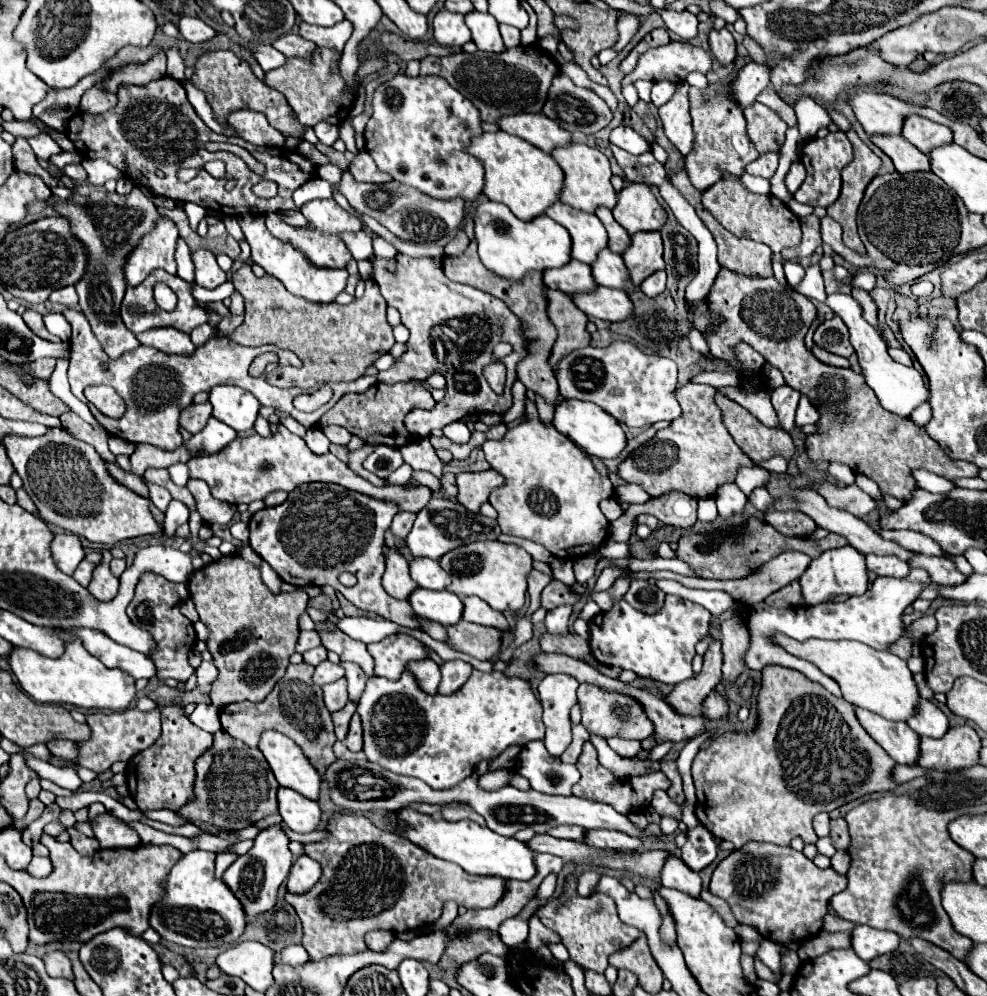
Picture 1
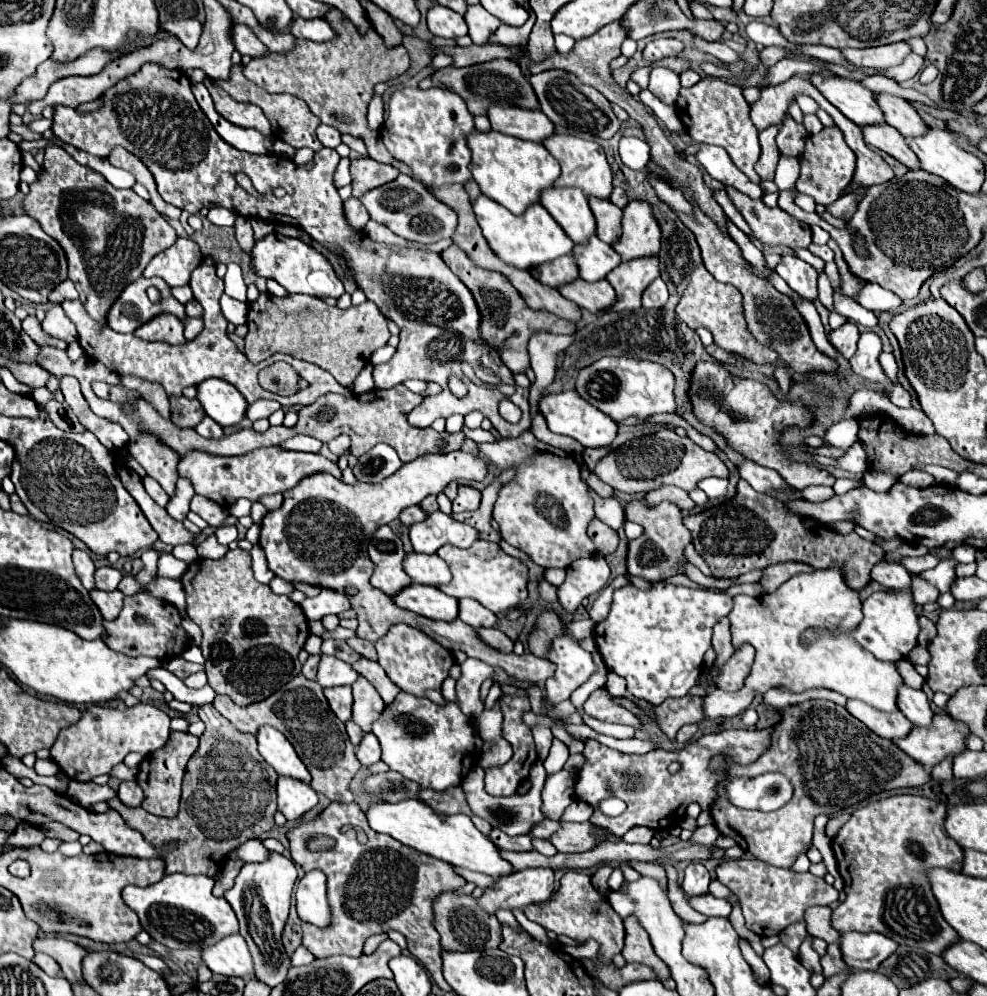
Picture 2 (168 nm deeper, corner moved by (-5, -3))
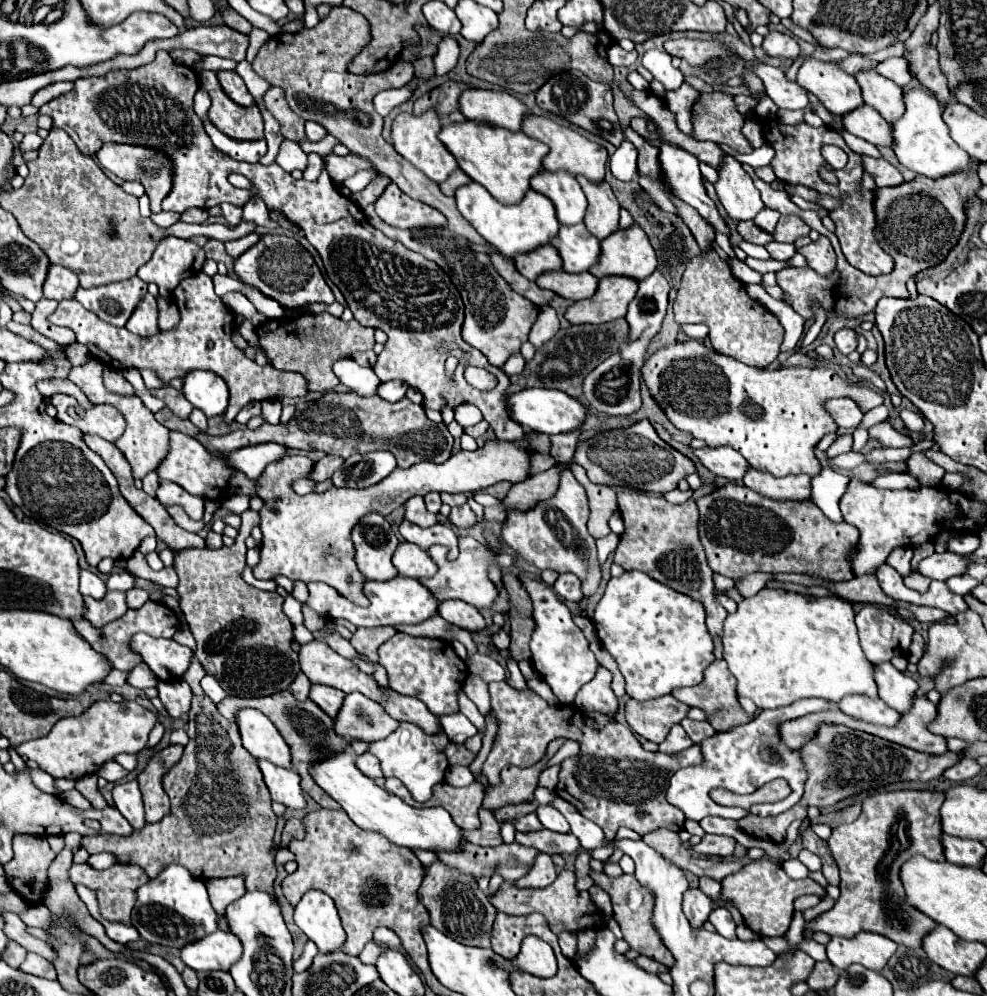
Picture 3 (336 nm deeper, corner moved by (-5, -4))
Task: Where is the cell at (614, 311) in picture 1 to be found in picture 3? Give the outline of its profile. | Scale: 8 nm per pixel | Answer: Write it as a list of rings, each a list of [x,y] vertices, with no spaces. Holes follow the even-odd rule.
[[[543,272],[535,280],[541,288],[555,292],[557,296],[569,298],[569,300],[583,300],[587,296],[593,296],[597,290],[597,278],[589,272],[569,274],[569,272]]]

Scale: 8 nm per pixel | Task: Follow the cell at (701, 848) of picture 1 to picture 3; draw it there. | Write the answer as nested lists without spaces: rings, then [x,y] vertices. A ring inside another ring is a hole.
[[[699,888],[685,892],[683,912],[685,912],[691,928],[695,928],[695,930],[703,928],[703,924],[709,920],[711,910],[713,910],[713,902]]]

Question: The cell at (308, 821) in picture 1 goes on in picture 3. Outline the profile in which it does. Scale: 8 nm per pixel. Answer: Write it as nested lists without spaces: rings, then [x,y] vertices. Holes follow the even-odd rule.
[[[257,760],[257,764],[275,802],[285,804],[287,808],[305,808],[305,798],[299,784],[301,778],[295,770],[275,766],[269,760]]]

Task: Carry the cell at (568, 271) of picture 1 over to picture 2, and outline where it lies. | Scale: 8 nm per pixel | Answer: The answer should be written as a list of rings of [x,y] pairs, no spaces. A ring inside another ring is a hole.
[[[565,255],[553,263],[545,263],[541,267],[533,267],[529,271],[537,281],[541,281],[543,285],[555,287],[555,289],[579,279],[579,269],[577,269],[573,255]]]

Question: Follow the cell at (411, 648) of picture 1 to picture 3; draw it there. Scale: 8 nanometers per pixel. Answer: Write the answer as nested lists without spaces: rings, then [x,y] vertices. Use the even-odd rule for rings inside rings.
[[[399,632],[379,648],[379,664],[387,670],[389,688],[405,696],[417,696],[435,716],[459,712],[457,694],[469,676],[469,670],[455,654],[449,640],[415,638]]]

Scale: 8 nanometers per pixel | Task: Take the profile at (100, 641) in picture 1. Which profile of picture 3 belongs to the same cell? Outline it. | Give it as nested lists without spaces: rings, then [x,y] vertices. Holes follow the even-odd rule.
[[[207,674],[207,676],[201,680],[201,688],[205,690],[205,694],[207,694],[215,704],[219,704],[223,698],[227,698],[227,692],[219,686],[219,682],[215,680],[215,676],[211,676],[211,674]]]

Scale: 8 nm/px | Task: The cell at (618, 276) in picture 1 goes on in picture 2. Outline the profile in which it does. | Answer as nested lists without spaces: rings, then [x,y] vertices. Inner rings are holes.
[[[599,237],[589,239],[585,247],[573,247],[573,255],[577,259],[581,279],[585,281],[605,279],[621,263],[621,255],[617,255],[617,251],[607,243],[601,243]]]

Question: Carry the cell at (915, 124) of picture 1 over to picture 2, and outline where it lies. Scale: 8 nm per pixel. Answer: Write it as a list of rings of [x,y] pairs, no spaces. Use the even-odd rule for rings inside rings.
[[[879,93],[877,101],[885,111],[885,121],[895,127],[905,139],[913,139],[927,133],[927,123],[905,99],[889,93]]]

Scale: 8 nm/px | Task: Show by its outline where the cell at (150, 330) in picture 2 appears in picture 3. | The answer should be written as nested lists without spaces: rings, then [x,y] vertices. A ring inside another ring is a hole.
[[[147,294],[139,300],[139,304],[133,310],[133,316],[125,324],[125,328],[131,330],[133,334],[139,334],[139,336],[151,336],[151,334],[159,332],[159,328],[157,328],[157,302],[151,294]]]

